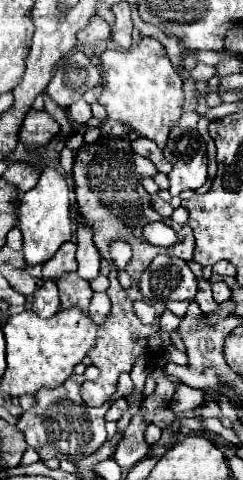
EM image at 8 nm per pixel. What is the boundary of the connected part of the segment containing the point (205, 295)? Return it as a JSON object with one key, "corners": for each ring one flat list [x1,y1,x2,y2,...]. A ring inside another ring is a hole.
{"corners":[[203,277,197,279,197,283,199,283,199,291,197,291,195,301,199,303,201,311,203,311,203,313,211,313,211,311,215,311,217,303,215,303,213,297,211,297,211,283,209,283,207,279,203,279]]}

